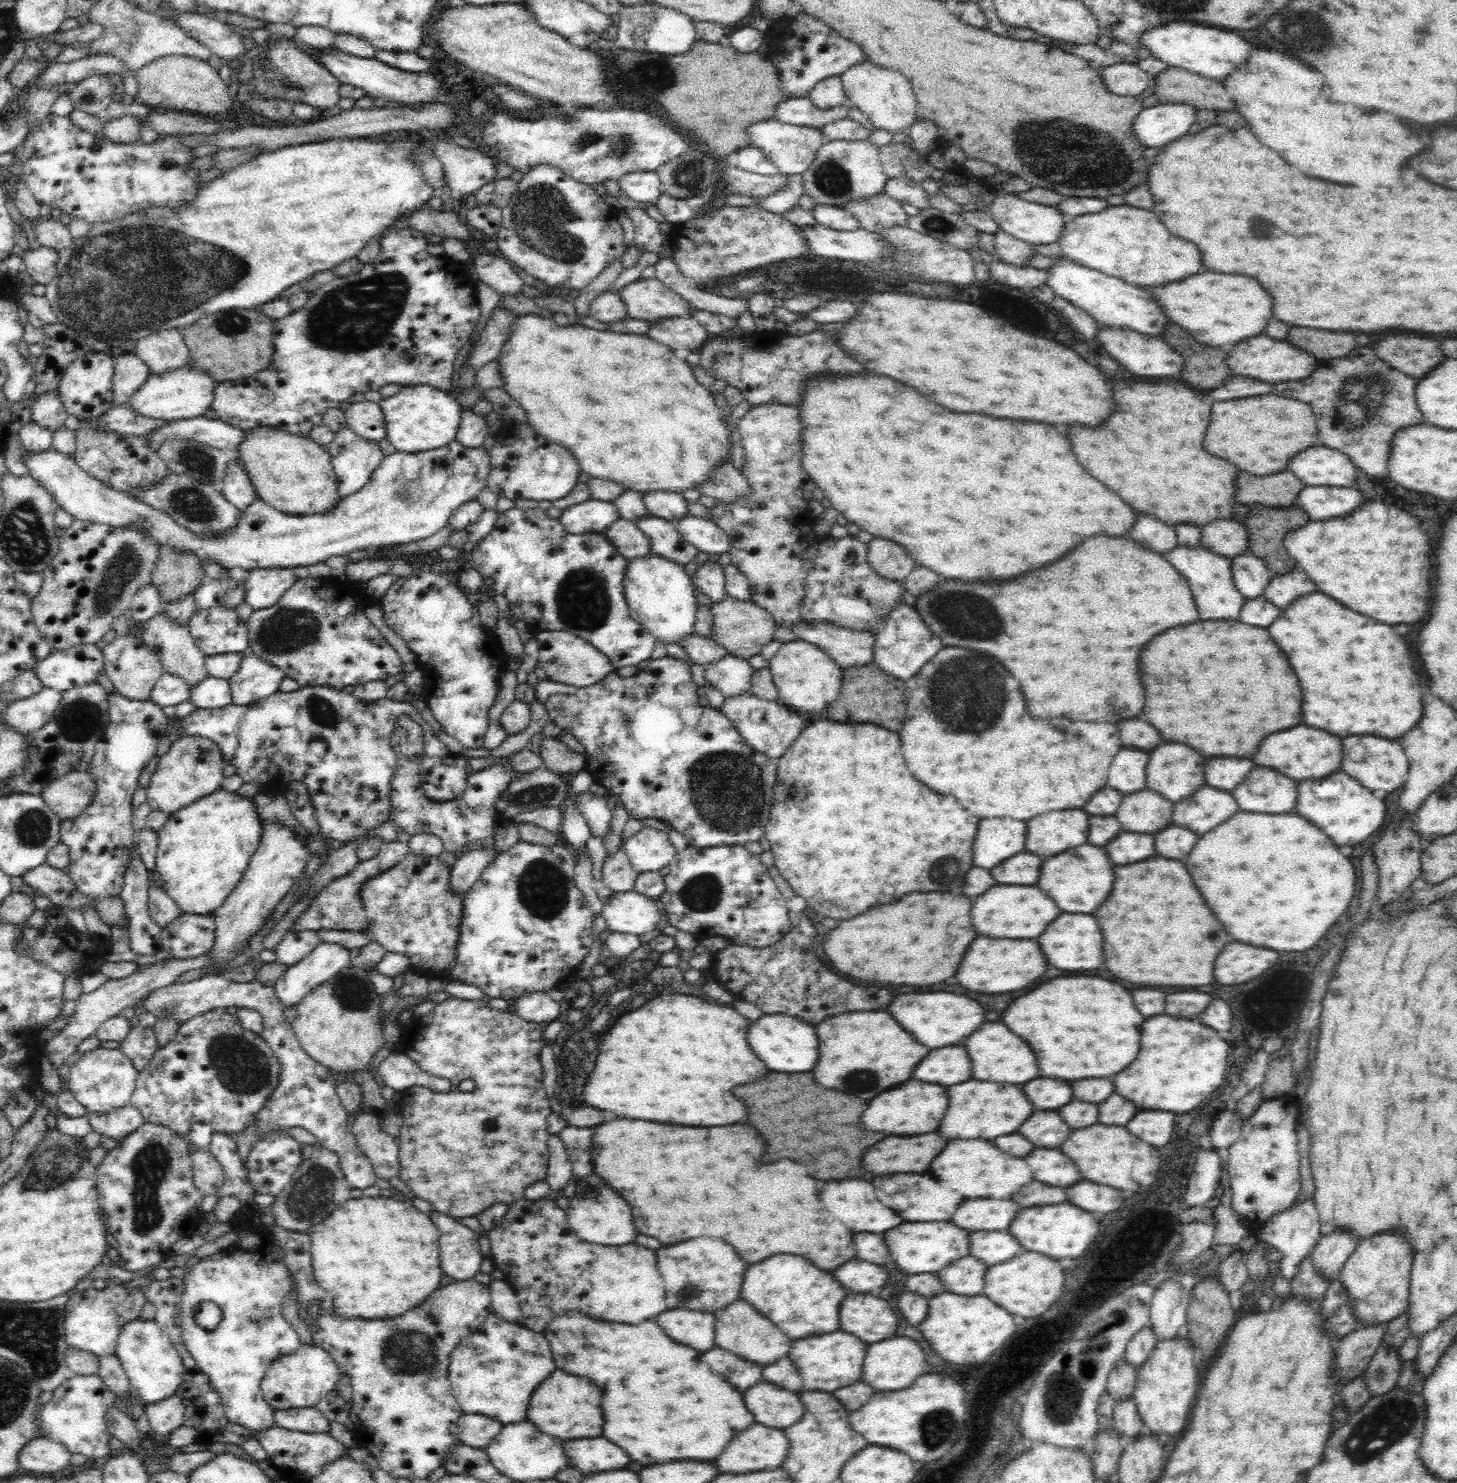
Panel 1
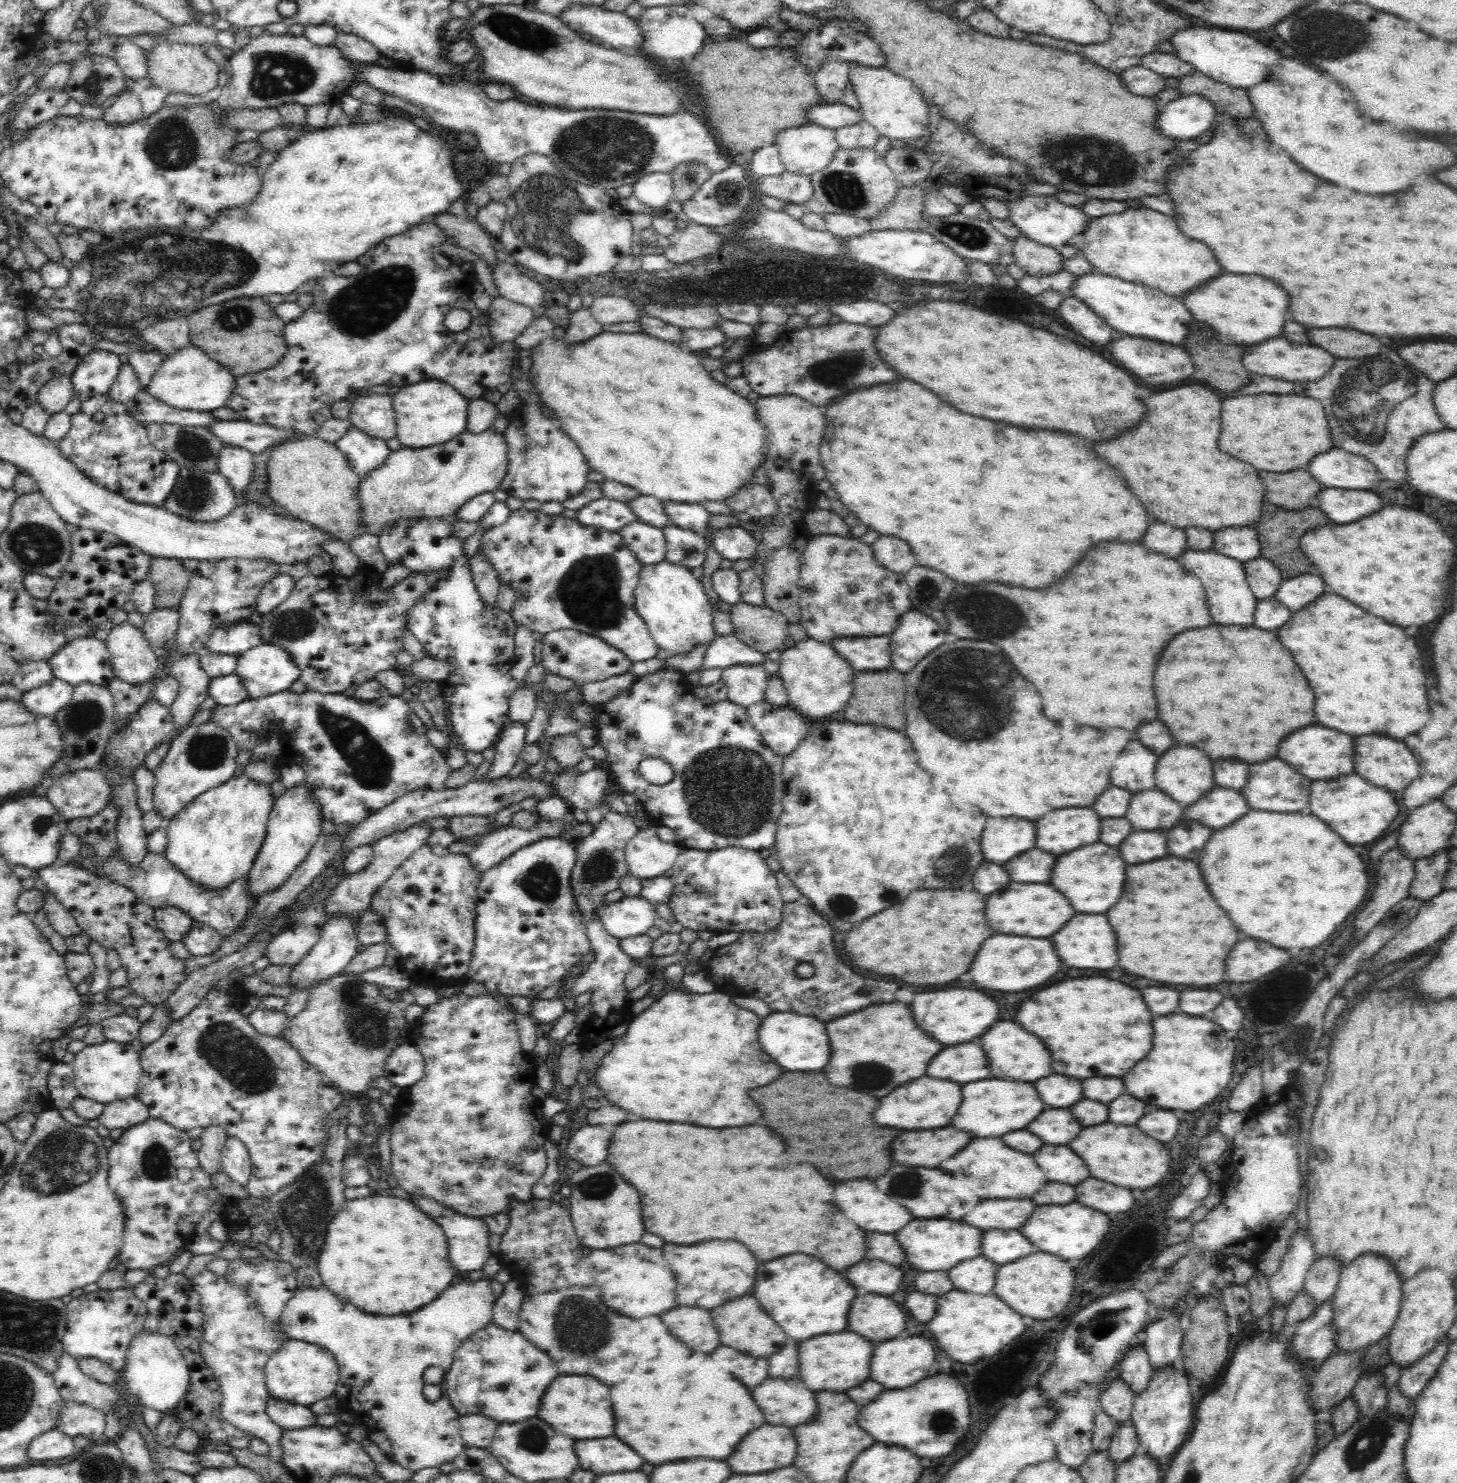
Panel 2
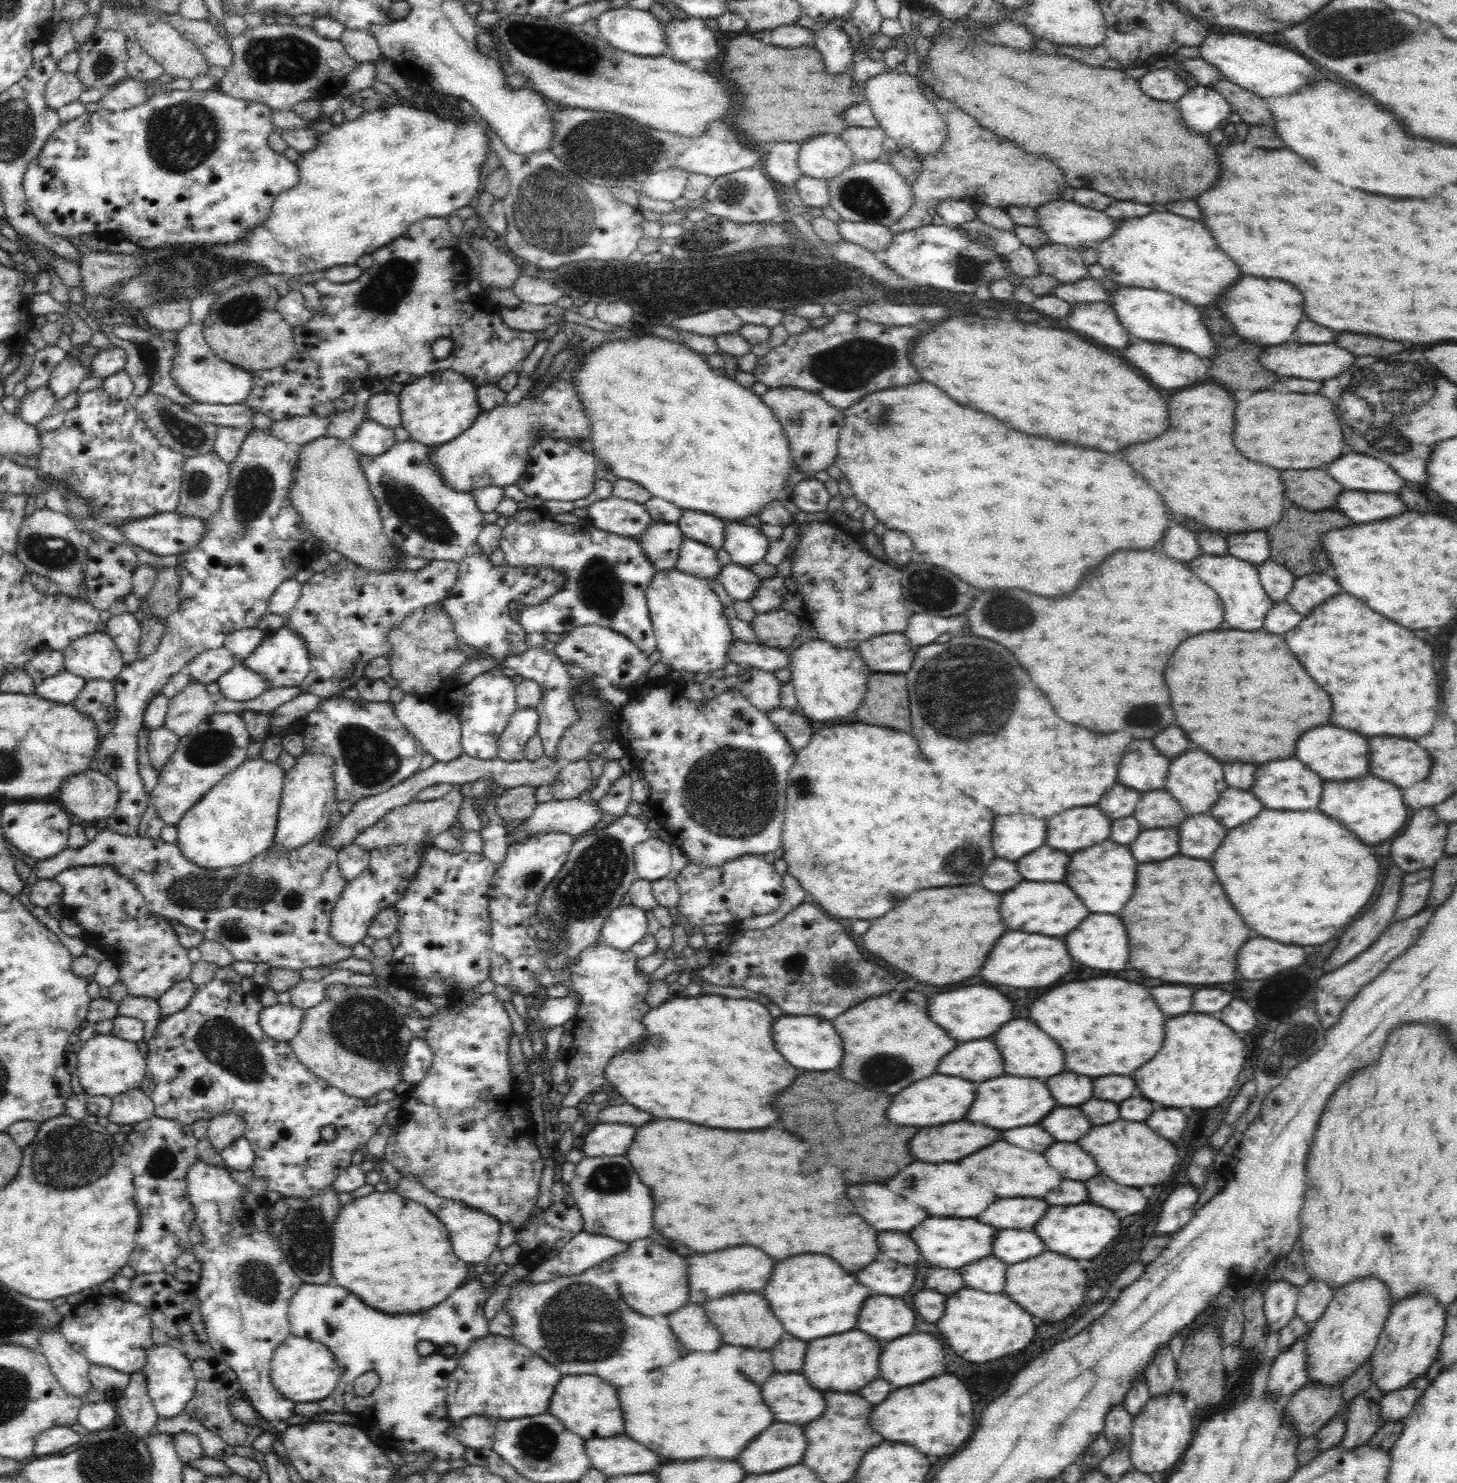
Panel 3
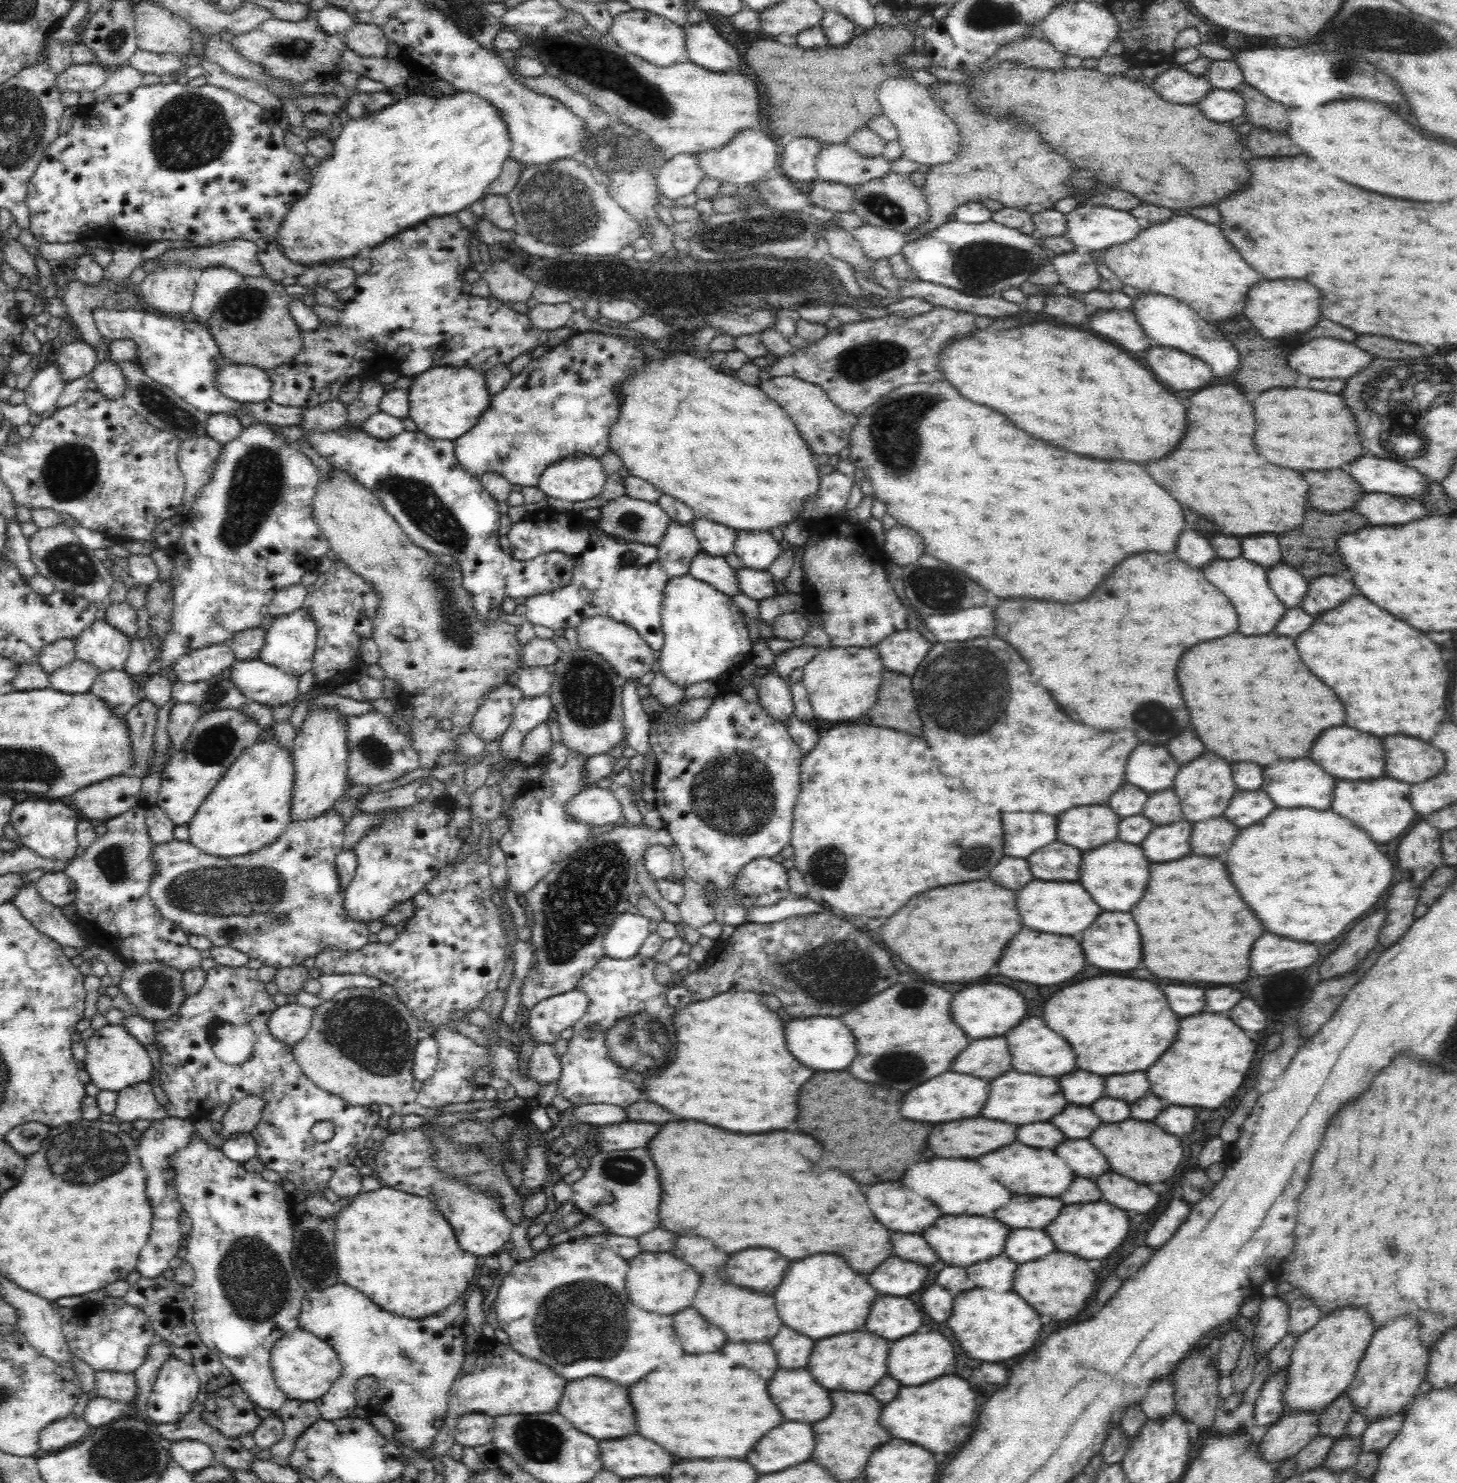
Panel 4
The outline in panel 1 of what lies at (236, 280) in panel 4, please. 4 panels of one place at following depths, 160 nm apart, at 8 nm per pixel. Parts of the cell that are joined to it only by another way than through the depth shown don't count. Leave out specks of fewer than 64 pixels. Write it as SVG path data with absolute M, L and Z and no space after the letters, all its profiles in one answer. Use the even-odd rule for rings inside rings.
M186 366L182 369L173 370L169 373L148 375L146 382L130 399L124 403L135 414L149 420L160 420L161 422L172 422L188 418L204 416L206 410L211 409L214 386L217 382L208 377L206 373Z

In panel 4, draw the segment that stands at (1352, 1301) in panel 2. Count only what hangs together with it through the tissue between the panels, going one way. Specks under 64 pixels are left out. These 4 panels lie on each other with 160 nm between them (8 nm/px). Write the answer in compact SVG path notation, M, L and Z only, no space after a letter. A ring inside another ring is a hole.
M1344 1306L1326 1313L1310 1330L1303 1332L1290 1358L1288 1388L1284 1392L1285 1412L1323 1410L1336 1400L1354 1381L1360 1362L1366 1356L1372 1334L1376 1332L1364 1308Z

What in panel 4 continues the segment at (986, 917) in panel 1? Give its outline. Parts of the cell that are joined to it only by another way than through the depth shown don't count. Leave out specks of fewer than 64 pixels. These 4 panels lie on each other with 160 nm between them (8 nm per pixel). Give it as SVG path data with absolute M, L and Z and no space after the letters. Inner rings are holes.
M1032 880L1028 886L1016 892L1016 910L1022 918L1022 924L1026 928L1038 930L1038 932L1050 932L1058 936L1074 936L1082 930L1086 930L1096 916L1102 912L1096 902L1092 902L1090 894L1078 884L1078 882L1040 882Z

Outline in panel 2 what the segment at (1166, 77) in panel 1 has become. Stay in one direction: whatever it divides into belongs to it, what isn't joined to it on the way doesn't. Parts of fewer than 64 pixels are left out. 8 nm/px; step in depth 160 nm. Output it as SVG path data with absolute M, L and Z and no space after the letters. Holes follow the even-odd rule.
M1196 70L1178 76L1177 81L1176 89L1180 97L1200 95L1206 101L1210 101L1218 112L1230 114L1234 118L1236 116L1248 118L1254 114L1252 103L1248 101L1248 95L1243 88L1225 85Z

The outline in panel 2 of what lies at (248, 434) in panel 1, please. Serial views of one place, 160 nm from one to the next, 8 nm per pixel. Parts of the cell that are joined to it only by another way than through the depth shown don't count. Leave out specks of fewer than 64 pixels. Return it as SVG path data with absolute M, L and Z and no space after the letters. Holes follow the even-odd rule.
M302 437L285 440L270 446L265 467L266 490L277 508L292 517L309 522L312 526L332 535L349 546L352 540L363 535L360 525L360 479L348 467L347 460L336 449L319 437Z

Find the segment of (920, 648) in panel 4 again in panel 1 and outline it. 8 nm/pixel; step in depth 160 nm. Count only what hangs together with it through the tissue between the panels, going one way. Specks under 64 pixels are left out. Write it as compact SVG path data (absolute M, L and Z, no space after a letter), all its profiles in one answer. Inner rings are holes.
M794 622L790 629L791 638L816 645L842 669L872 663L874 637L871 632L862 632L831 622Z

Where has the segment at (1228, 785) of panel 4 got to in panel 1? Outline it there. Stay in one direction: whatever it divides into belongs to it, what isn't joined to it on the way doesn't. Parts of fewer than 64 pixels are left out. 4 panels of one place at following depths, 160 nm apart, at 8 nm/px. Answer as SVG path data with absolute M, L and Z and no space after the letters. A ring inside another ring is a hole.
M1160 744L1150 752L1148 758L1148 766L1146 766L1145 785L1154 792L1161 794L1170 802L1178 802L1184 796L1192 794L1204 785L1204 776L1202 776L1202 768L1204 768L1204 758L1194 752L1188 746L1182 744Z

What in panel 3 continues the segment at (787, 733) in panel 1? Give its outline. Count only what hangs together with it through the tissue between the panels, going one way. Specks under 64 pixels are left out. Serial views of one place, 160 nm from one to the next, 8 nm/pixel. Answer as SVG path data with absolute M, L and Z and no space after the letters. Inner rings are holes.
M780 708L766 712L766 718L772 721L772 726L784 735L784 739L796 752L808 744L812 736L812 724L801 712Z

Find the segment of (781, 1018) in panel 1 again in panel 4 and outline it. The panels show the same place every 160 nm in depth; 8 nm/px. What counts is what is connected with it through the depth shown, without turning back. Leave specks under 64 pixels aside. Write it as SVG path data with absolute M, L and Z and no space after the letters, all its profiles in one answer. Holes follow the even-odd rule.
M796 1018L784 1026L786 1046L796 1056L798 1062L812 1070L834 1072L848 1068L852 1058L856 1056L856 1044L852 1031L842 1024L838 1018Z

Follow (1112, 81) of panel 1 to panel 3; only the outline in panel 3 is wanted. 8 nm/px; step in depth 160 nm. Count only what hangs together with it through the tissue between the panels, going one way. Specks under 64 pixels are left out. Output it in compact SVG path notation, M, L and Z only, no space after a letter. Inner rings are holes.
M1148 69L1138 79L1138 87L1144 94L1157 101L1175 103L1188 92L1188 86L1183 78L1174 71L1162 69Z

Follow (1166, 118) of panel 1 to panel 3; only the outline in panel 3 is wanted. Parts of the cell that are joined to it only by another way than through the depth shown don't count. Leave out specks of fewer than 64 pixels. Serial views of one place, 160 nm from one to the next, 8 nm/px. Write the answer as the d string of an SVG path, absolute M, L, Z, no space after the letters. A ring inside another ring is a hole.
M1200 85L1188 89L1175 105L1184 127L1196 134L1208 134L1231 113L1228 101L1220 93Z

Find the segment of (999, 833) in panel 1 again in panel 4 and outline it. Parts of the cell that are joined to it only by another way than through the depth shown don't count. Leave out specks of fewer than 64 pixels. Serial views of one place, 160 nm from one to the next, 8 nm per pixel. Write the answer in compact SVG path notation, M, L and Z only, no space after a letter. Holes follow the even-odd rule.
M1002 814L1004 854L1028 858L1038 848L1056 840L1056 816L1048 814Z

